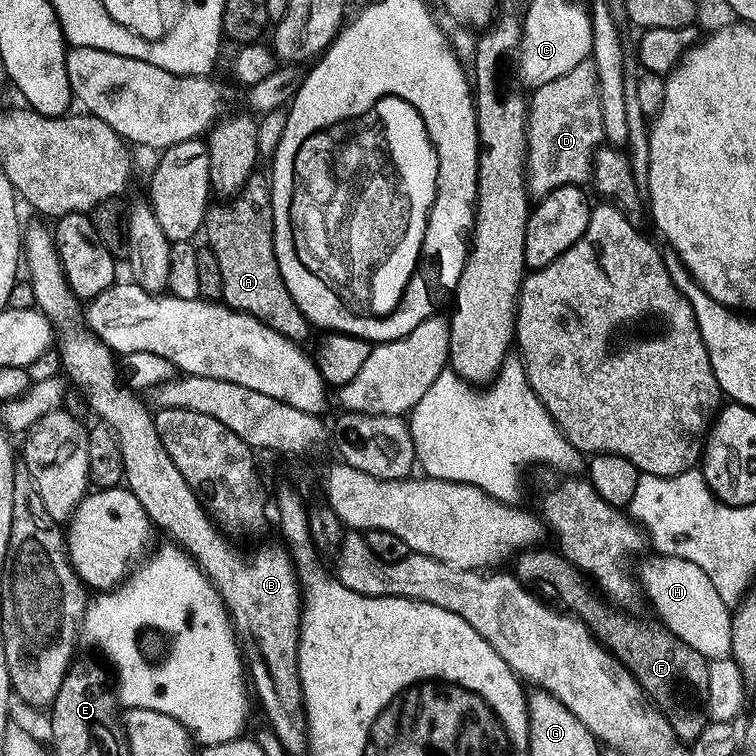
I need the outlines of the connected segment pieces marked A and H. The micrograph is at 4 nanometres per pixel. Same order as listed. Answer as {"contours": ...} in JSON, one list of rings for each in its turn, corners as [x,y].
{"contours":[[[[253,174],[244,187],[227,202],[216,202],[209,207],[204,216],[203,231],[208,232],[208,244],[212,247],[212,256],[216,259],[216,268],[220,271],[220,292],[223,303],[238,312],[246,312],[255,320],[263,320],[278,334],[287,340],[304,342],[310,331],[308,320],[298,310],[294,298],[286,290],[282,274],[278,270],[276,251],[274,250],[274,214],[272,213],[272,186],[267,175]]],[[[651,554],[644,559],[636,577],[653,608],[656,610],[663,627],[686,642],[692,650],[702,654],[707,660],[727,659],[731,655],[732,637],[731,613],[728,605],[720,598],[718,590],[700,566],[677,556]]]]}

